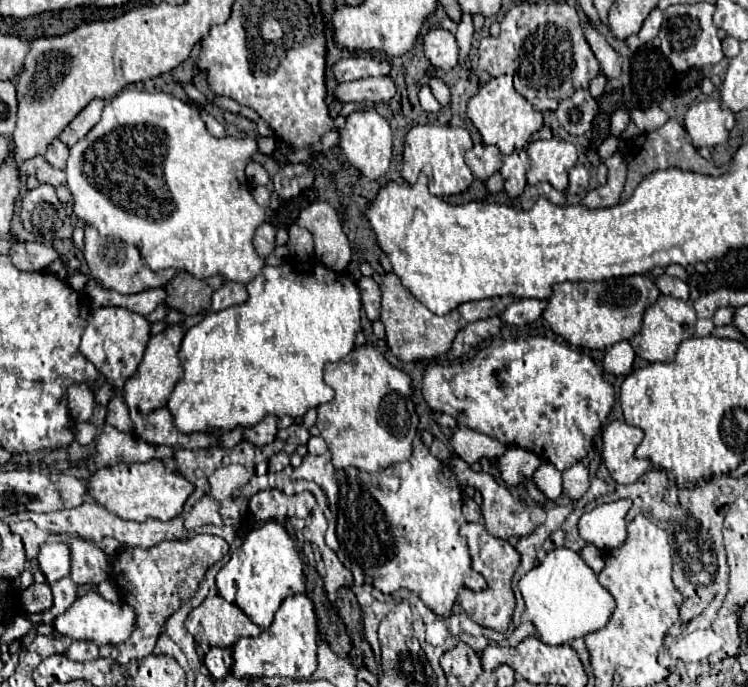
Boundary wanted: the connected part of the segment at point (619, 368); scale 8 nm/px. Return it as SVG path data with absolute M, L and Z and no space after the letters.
M627 340L617 342L609 348L609 352L603 358L603 372L611 372L611 374L629 374L631 366L633 366L633 348L629 346Z

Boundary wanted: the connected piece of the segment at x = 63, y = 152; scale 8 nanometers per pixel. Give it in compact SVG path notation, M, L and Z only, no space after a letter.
M53 140L45 152L45 160L53 166L53 168L59 168L59 170L65 170L65 162L67 162L67 156L69 156L69 148L61 142L61 140Z

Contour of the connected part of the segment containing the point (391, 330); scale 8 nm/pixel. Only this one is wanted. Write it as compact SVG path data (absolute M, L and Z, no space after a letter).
M391 272L383 276L383 312L381 312L381 322L385 324L387 330L387 346L389 350L403 362L417 362L417 360L429 360L429 358L439 358L445 356L451 348L451 342L455 334L465 328L471 322L485 320L491 316L497 316L507 308L513 298L487 298L487 300L475 300L475 302L465 302L457 306L453 312L447 316L437 316L431 310L427 310L403 284L401 280Z

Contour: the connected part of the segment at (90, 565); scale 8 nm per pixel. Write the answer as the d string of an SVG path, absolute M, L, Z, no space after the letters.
M61 536L61 540L67 542L71 548L71 580L75 584L97 586L99 582L109 578L111 562L101 548L83 538Z

